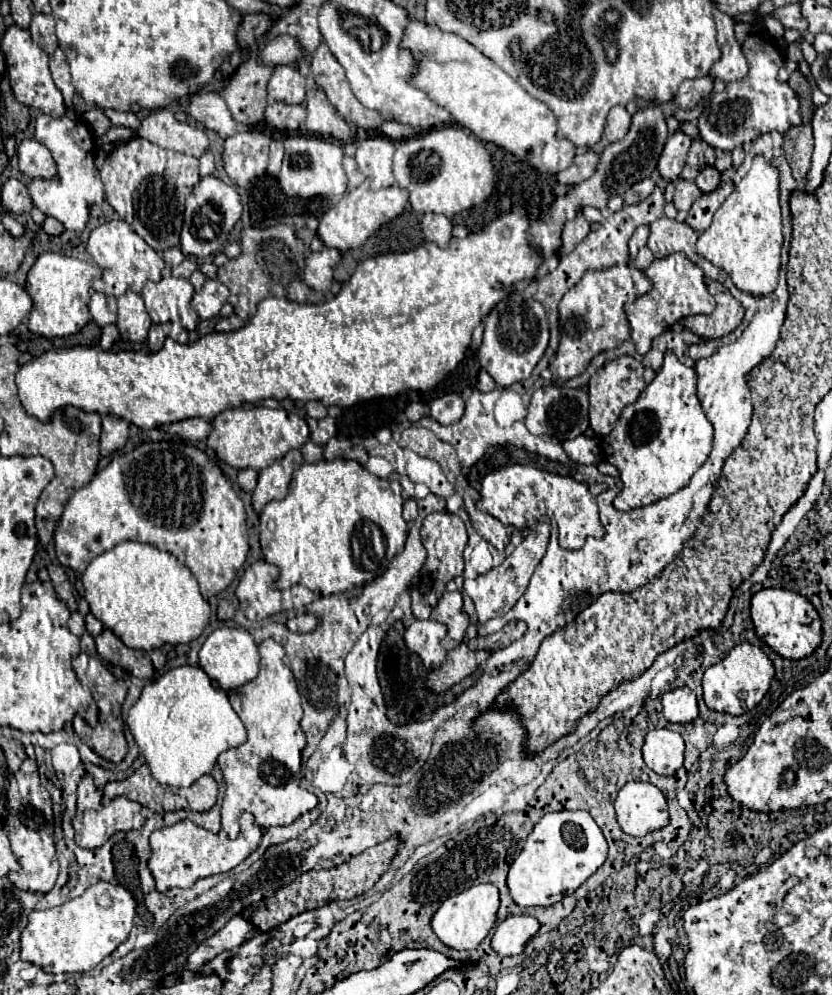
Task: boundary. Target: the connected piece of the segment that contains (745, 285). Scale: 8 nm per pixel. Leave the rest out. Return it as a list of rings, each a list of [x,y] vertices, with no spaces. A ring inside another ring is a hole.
[[[757,155],[749,173],[735,185],[733,193],[713,215],[711,227],[699,235],[697,253],[723,269],[741,291],[751,295],[769,295],[777,287],[781,247],[779,171],[763,155]]]

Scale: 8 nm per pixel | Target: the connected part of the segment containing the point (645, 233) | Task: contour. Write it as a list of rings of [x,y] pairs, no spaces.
[[[641,225],[641,227],[633,233],[633,237],[631,237],[631,241],[629,241],[629,253],[631,253],[633,259],[635,259],[635,255],[637,255],[637,249],[643,247],[643,245],[647,245],[647,237],[649,237],[649,227],[647,227],[647,225]]]

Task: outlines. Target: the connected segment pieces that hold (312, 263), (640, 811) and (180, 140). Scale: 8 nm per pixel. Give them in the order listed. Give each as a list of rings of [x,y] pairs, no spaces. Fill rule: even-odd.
[[[321,249],[317,253],[311,253],[307,257],[307,265],[303,271],[303,281],[321,293],[327,293],[333,283],[333,269],[331,265],[337,265],[341,259],[337,249]]]
[[[627,783],[615,799],[615,811],[621,829],[633,837],[645,837],[647,833],[669,825],[667,799],[651,783]]]
[[[167,107],[151,111],[151,115],[141,121],[139,135],[163,149],[173,149],[191,157],[201,157],[203,151],[209,147],[207,135],[201,127],[179,123],[173,111]]]

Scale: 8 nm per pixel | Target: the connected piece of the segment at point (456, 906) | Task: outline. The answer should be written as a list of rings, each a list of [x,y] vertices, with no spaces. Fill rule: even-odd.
[[[481,883],[465,889],[463,893],[449,897],[435,913],[431,925],[435,935],[453,949],[475,949],[495,925],[495,915],[499,909],[499,889],[493,883]]]

